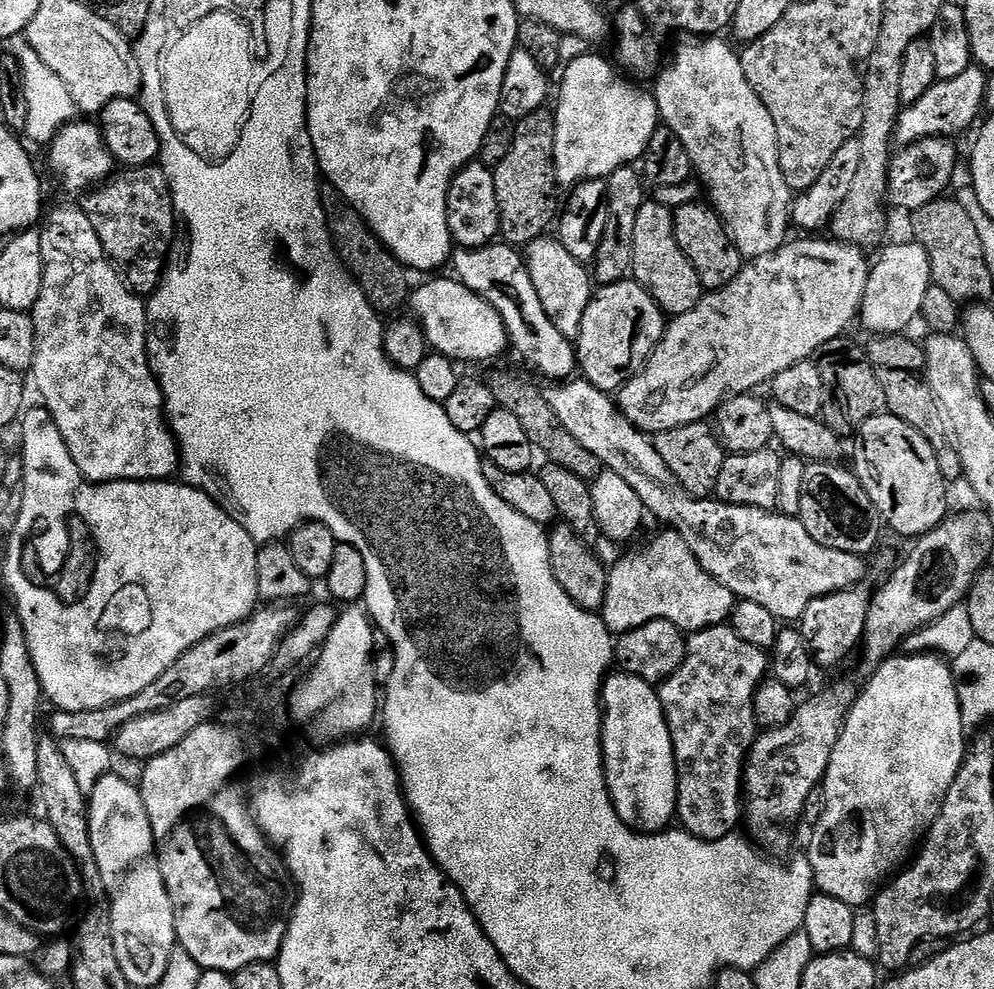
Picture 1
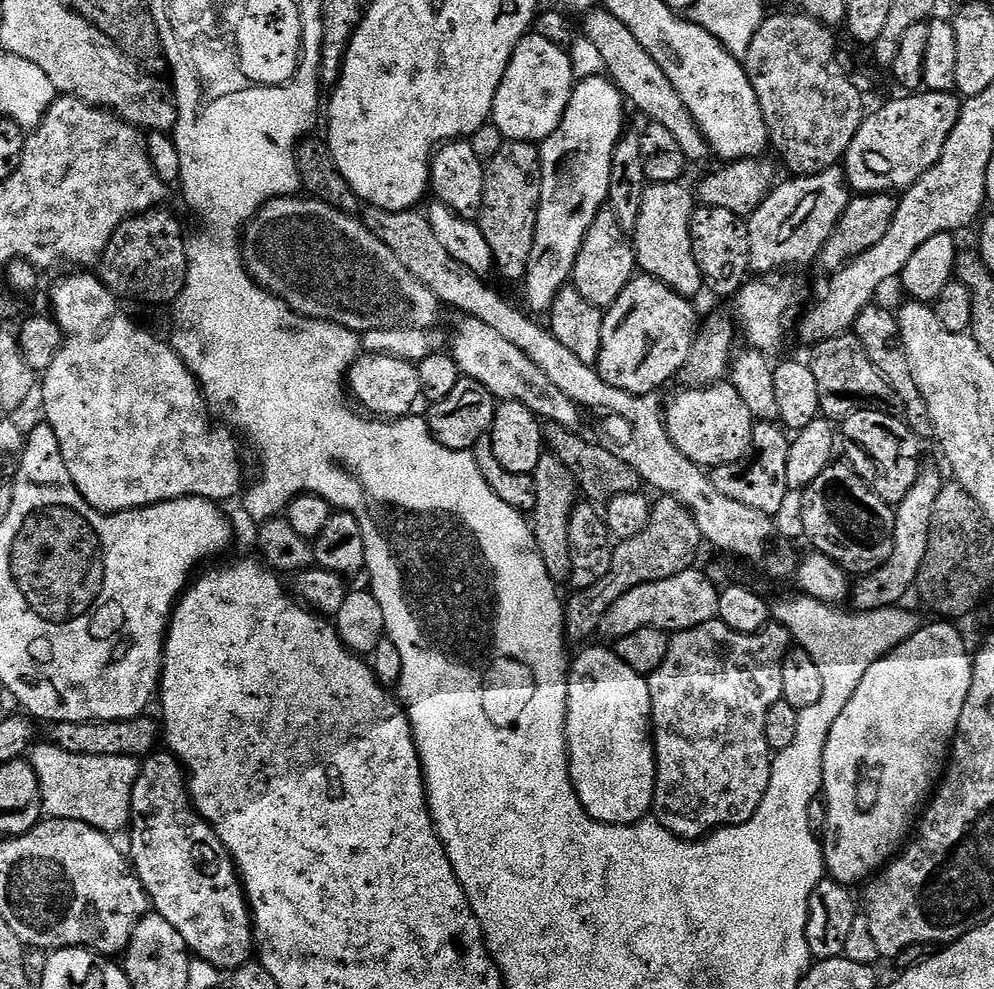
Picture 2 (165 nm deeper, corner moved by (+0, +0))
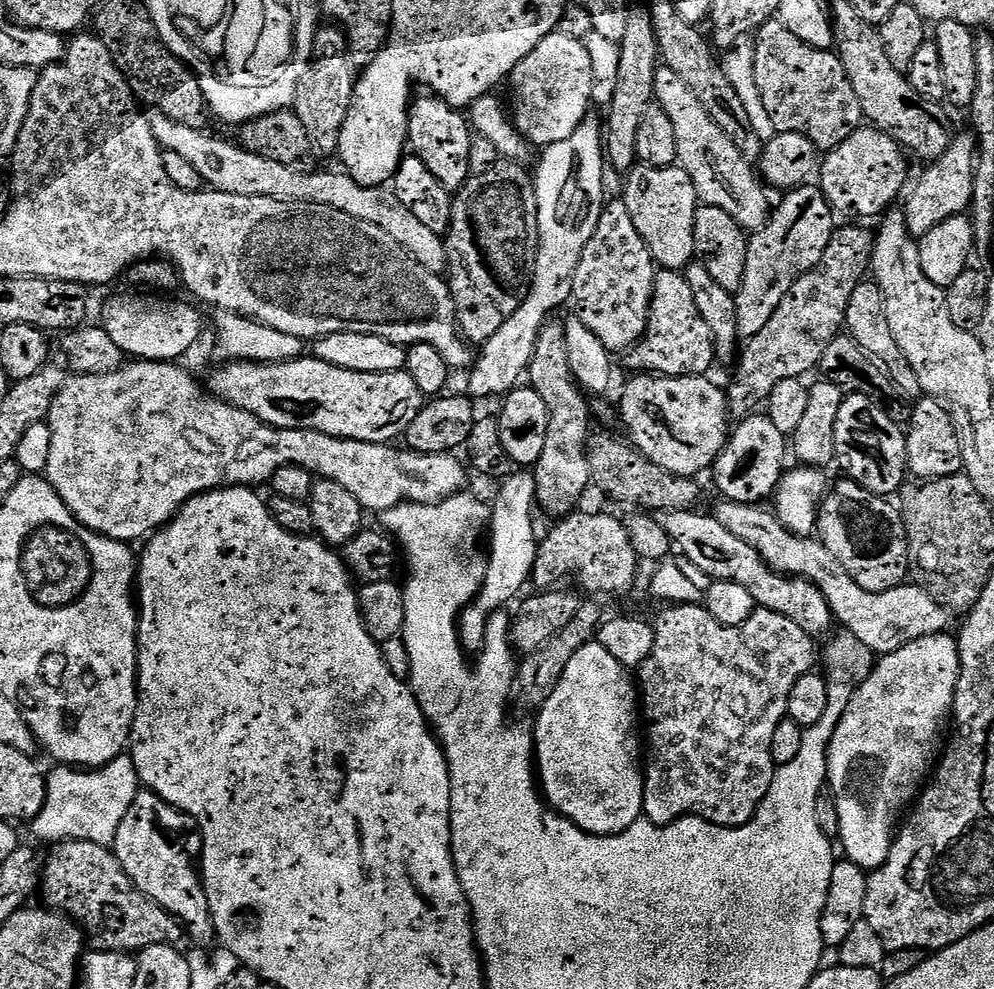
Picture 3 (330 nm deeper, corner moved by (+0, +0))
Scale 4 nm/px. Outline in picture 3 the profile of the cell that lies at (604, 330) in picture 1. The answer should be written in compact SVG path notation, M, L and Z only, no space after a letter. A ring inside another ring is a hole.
M660 270L656 273L652 305L648 311L648 329L644 337L627 353L629 373L655 374L661 376L703 376L711 373L712 364L716 360L716 344L712 341L712 331L706 322L702 322L702 314L698 314L698 306L694 306L694 294L690 294L690 286L683 274Z

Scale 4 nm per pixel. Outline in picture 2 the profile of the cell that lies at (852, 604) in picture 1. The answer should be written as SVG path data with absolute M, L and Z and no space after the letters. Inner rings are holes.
M928 466L921 467L918 478L914 482L914 486L906 494L906 498L902 498L902 502L895 505L894 548L890 558L886 558L886 562L882 562L882 566L878 566L878 570L874 570L868 576L859 577L851 585L850 604L855 611L869 612L870 610L899 605L903 601L900 599L908 591L911 593L915 589L918 570L922 570L922 558L926 558L926 546L930 546L930 518L934 518L934 502L938 502L938 494L944 489L945 483L945 477L940 477L934 469L928 468Z

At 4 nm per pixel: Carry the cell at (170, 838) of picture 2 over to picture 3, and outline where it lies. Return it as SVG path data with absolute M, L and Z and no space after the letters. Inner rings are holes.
M140 790L118 828L114 851L122 870L139 891L153 904L165 908L181 925L192 931L197 945L208 946L217 939L216 928L208 909L204 885L198 868L192 865L192 856L180 837L179 828L186 817L179 808L172 808L153 792Z

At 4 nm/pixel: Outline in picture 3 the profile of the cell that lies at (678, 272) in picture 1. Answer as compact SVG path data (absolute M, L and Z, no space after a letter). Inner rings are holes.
M636 166L627 173L625 180L628 181L625 182L622 193L624 205L626 210L630 210L630 218L634 218L634 226L638 226L638 234L642 234L642 242L646 242L652 259L661 269L683 273L697 259L694 218L698 197L694 182L690 182L690 174L686 174L686 170L679 166Z

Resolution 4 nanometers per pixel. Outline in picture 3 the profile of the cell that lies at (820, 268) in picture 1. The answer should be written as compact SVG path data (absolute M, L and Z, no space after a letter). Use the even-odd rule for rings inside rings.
M956 134L946 152L925 167L929 168L921 174L920 185L912 193L907 193L908 205L903 205L902 211L908 224L908 233L913 238L921 238L940 223L955 216L963 216L971 209L976 166L977 137Z

